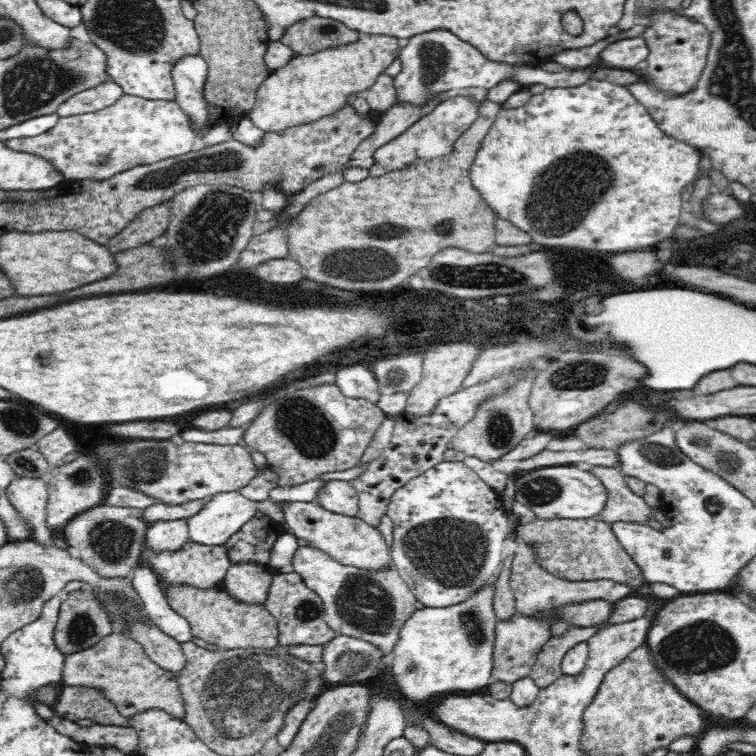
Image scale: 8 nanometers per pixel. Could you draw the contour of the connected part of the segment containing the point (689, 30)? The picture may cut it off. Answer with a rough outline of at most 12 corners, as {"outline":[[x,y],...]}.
{"outline":[[673,11],[644,20],[643,80],[690,92],[707,64],[710,32]]}

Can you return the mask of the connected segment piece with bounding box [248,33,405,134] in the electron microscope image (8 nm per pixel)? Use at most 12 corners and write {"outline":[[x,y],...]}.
{"outline":[[365,33],[295,55],[250,120],[284,133],[349,107],[405,41]]}

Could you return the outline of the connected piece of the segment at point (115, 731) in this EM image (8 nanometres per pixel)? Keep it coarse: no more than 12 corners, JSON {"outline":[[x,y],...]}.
{"outline":[[58,716],[51,725],[87,748],[114,747],[131,755],[139,747],[134,727],[80,726]]}

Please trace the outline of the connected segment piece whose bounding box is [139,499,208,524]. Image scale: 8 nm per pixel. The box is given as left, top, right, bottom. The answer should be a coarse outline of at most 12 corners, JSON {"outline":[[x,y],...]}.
{"outline":[[208,499],[176,505],[155,502],[140,511],[147,524],[160,520],[187,520]]}

